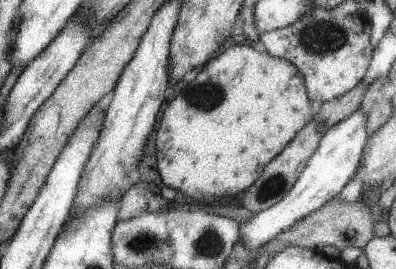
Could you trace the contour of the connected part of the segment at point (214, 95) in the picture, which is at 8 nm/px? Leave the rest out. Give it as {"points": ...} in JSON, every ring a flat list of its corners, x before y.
{"points":[[235,45,211,59,195,79,169,103,155,135,157,168,167,187,209,205,215,199,241,195,313,119,311,99,301,71,284,58]]}

